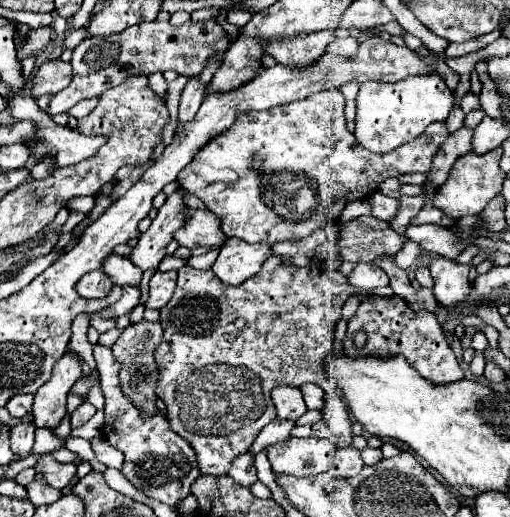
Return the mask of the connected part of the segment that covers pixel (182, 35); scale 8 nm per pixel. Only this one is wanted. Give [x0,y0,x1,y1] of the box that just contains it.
[48,20,234,116]

